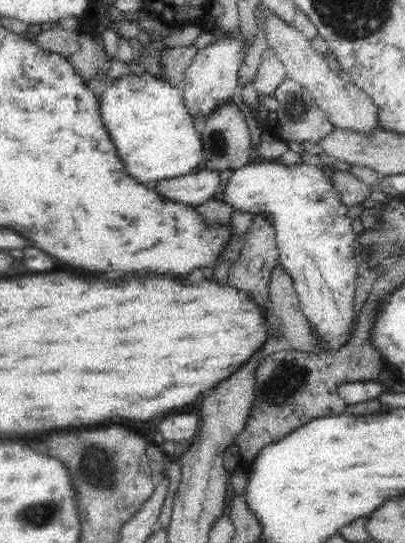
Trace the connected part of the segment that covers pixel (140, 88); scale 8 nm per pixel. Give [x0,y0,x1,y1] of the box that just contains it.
[100,72,206,185]

